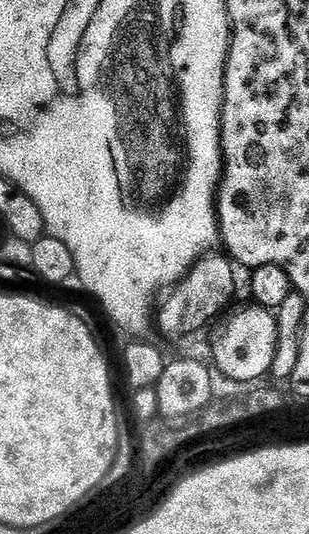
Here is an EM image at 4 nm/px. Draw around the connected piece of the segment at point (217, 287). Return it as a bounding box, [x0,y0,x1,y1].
[160,253,236,339]

